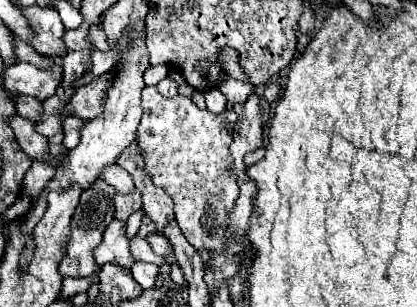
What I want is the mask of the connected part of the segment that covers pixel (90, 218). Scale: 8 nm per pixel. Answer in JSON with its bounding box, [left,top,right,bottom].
[60,180,116,278]

